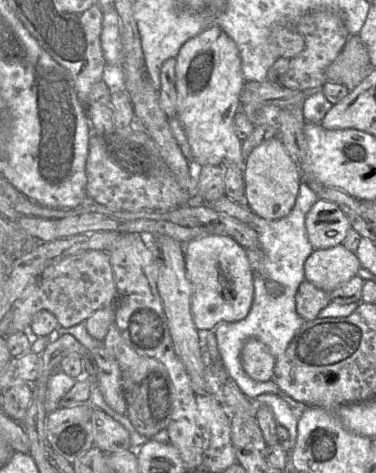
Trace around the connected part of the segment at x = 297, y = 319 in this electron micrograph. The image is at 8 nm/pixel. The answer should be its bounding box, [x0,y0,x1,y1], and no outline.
[214,182,316,452]

